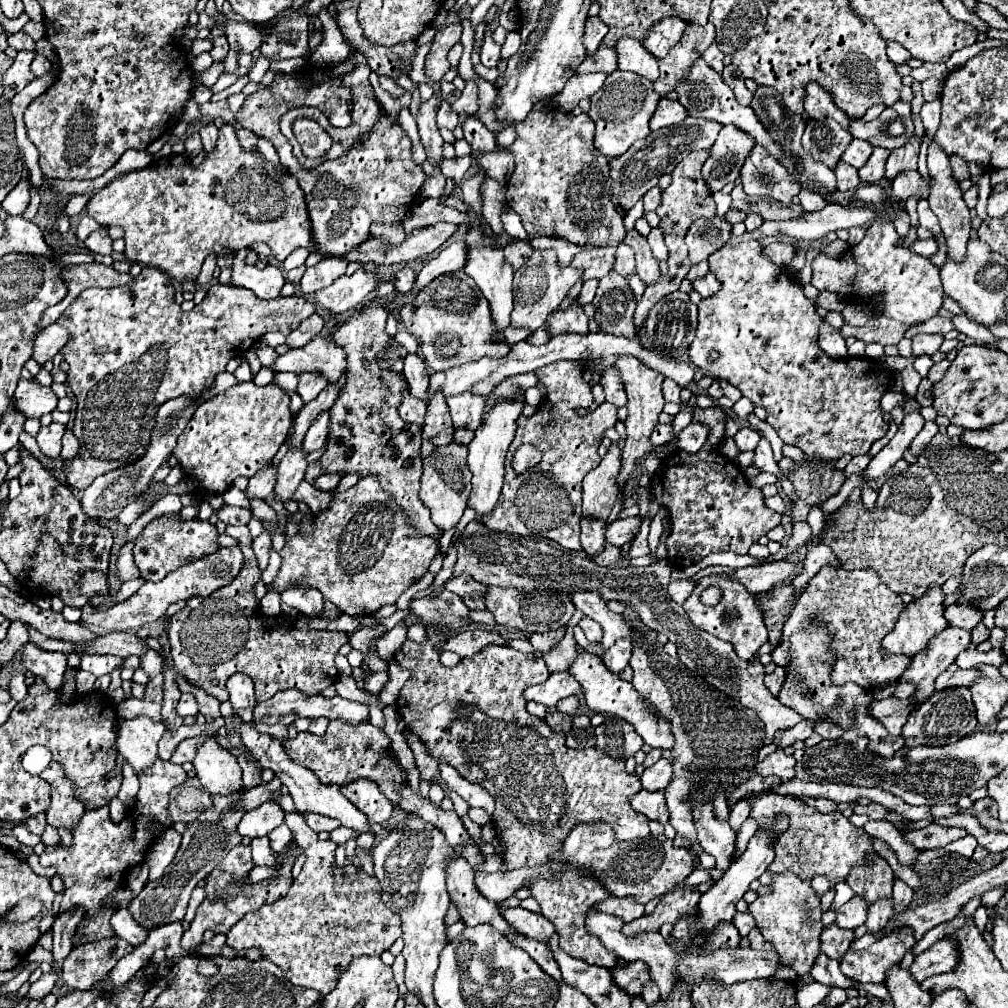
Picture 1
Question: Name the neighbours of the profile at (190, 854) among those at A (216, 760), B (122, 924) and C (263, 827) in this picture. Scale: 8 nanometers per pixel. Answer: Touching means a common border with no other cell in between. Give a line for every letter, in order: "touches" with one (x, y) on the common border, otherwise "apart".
A: touches (227, 793)
B: touches (135, 920)
C: touches (238, 825)

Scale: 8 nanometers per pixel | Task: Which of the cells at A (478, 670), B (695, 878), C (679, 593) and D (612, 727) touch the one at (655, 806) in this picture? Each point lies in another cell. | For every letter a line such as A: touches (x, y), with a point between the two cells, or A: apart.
A: touches (633, 809)
B: apart
C: apart
D: apart

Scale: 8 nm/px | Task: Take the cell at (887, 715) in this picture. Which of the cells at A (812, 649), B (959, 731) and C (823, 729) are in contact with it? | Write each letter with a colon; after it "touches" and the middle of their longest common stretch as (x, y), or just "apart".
A: touches (880, 721)
B: touches (907, 718)
C: apart

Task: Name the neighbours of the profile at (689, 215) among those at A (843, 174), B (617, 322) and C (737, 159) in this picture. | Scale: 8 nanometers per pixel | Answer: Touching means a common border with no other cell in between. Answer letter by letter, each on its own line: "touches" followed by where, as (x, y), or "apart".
A: apart
B: touches (633, 315)
C: touches (702, 174)

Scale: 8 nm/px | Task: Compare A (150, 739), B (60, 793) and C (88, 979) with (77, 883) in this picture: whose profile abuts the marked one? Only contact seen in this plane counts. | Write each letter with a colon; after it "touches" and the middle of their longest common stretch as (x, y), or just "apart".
A: touches (148, 766)
B: touches (77, 820)
C: touches (94, 941)

